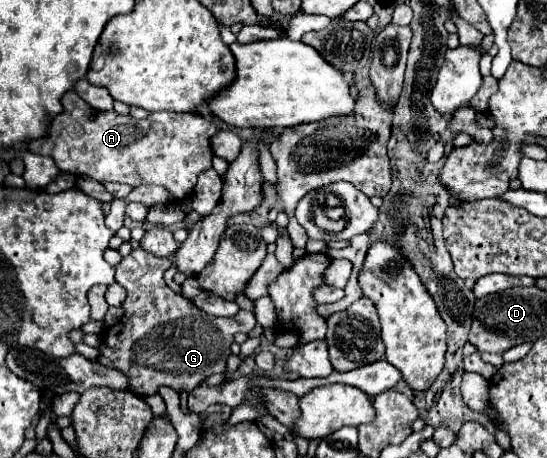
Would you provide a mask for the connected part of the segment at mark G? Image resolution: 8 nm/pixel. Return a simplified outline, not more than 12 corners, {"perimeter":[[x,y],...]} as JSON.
{"perimeter":[[168,257],[116,265],[132,305],[98,361],[136,395],[224,373],[250,311],[212,317],[164,281]]}

